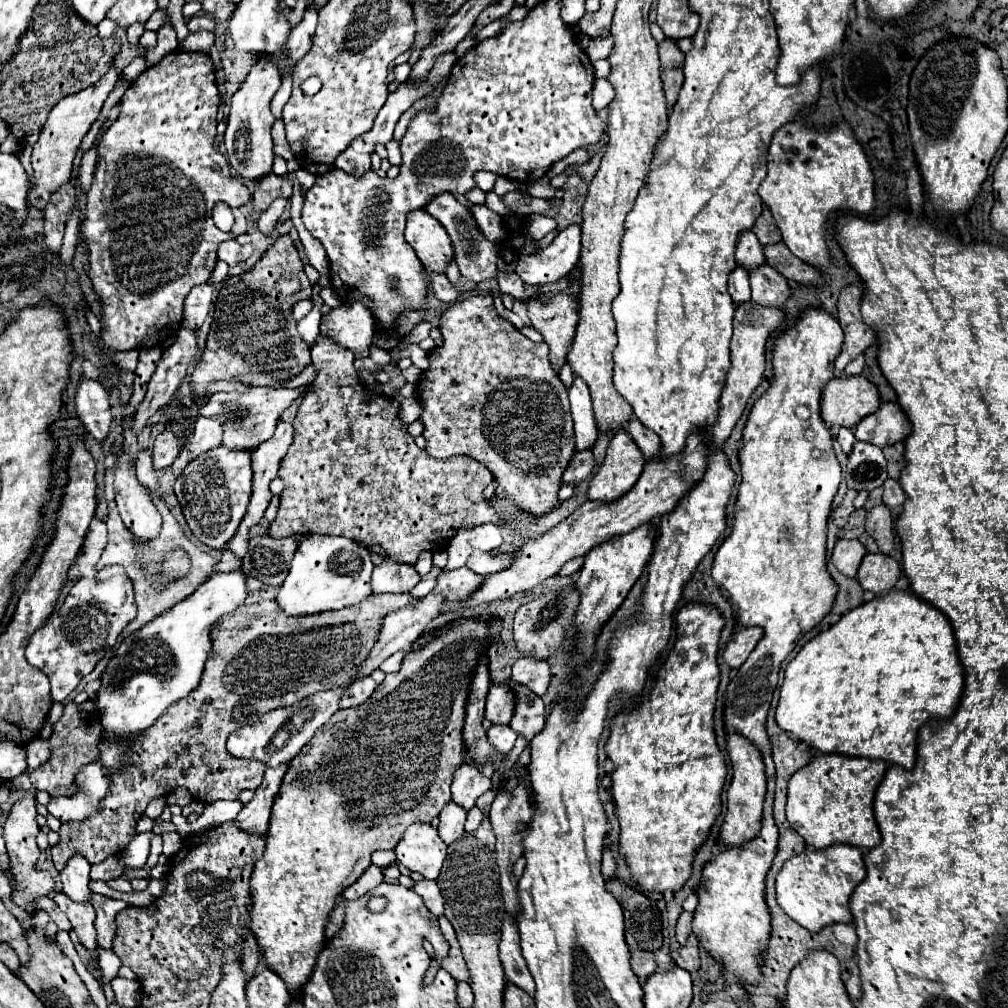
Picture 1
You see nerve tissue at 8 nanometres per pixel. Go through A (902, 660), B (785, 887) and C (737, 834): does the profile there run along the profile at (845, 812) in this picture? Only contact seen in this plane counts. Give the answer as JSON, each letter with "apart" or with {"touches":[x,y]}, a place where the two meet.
{"A":{"touches":[854,755]},"B":{"touches":[839,843]},"C":"apart"}

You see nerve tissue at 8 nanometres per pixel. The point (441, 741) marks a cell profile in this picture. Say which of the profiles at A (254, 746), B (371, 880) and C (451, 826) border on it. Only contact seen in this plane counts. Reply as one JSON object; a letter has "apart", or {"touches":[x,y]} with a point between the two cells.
{"A":{"touches":[312,737]},"B":{"touches":[355,882]},"C":{"touches":[443,807]}}

